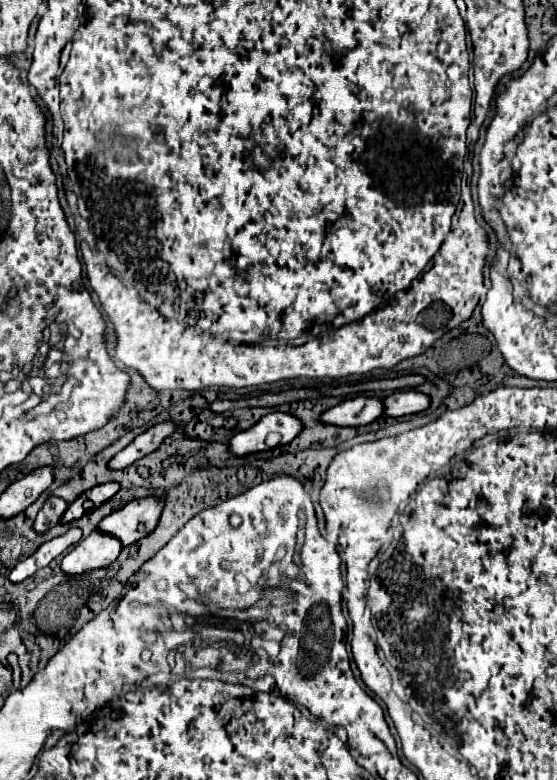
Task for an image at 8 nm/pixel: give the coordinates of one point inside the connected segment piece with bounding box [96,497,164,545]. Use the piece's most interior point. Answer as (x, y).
(135, 520)

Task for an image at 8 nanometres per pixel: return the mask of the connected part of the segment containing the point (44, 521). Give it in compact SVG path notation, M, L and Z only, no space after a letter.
M50 497L50 499L44 503L44 507L40 509L40 513L38 513L36 521L34 521L34 531L42 535L42 533L46 533L50 527L58 525L62 513L66 511L66 507L68 507L68 503L66 503L64 499L60 499L60 497Z

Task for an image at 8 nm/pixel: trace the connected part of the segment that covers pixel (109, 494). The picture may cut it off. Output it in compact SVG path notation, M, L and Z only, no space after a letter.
M104 483L104 485L96 485L96 487L88 489L86 491L86 497L94 503L94 507L100 507L104 501L112 499L118 489L120 489L118 483Z

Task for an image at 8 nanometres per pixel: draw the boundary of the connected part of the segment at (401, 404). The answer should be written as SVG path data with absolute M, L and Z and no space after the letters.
M410 389L410 391L396 391L384 397L382 403L384 403L386 417L404 417L404 415L414 415L414 413L428 409L430 397Z

